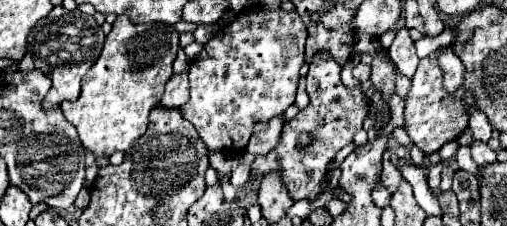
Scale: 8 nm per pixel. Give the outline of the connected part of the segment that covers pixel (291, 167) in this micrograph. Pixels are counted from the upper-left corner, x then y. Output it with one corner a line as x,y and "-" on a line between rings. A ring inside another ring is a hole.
318,51
314,55
314,61
310,63
308,75
306,75
306,91
310,95
310,105
306,109
300,109
298,115
284,125
280,145
274,149
274,153
266,157
256,157
252,163
250,179
240,187
246,195
254,189
256,177
264,177
270,171
278,171
282,175
282,181
294,201
298,199
314,199
320,195
320,185
324,177
328,175
326,167
336,157
336,153
352,143
354,133
362,129
362,121
368,115
368,99
362,95
360,87
348,89
340,81
340,65
326,53
-
310,133
312,141
308,147
298,149
298,135

